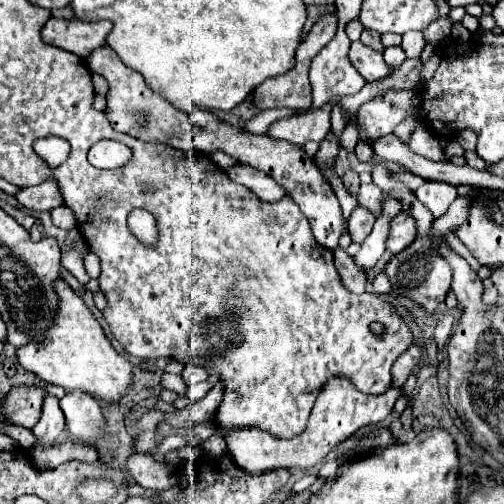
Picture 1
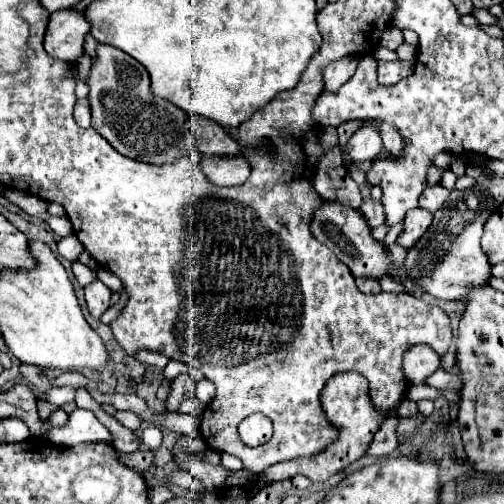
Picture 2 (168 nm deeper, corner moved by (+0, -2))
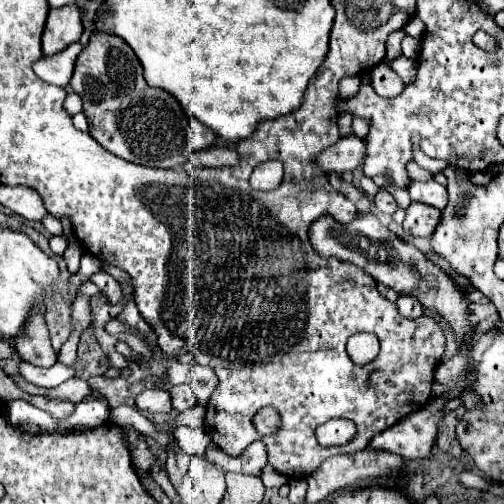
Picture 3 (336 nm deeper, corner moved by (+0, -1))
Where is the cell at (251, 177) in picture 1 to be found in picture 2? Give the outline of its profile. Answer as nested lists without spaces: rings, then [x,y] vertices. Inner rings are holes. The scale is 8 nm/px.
[[[202,155],[200,157],[202,173],[214,185],[242,185],[250,175],[250,165],[242,155]]]

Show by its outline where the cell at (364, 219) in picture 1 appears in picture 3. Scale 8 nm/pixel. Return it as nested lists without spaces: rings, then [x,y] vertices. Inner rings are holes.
[[[380,188],[380,192],[376,194],[376,198],[374,198],[374,206],[376,206],[380,212],[384,212],[384,214],[394,214],[394,212],[398,210],[394,196],[392,196],[390,192],[386,192],[384,188]]]

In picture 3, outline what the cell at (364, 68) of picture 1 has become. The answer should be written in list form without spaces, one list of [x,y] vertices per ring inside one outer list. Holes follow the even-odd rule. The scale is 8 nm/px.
[[[386,62],[376,64],[376,68],[372,68],[372,72],[370,72],[370,78],[372,78],[370,84],[376,90],[376,94],[386,96],[386,98],[400,94],[404,88],[402,78]]]

